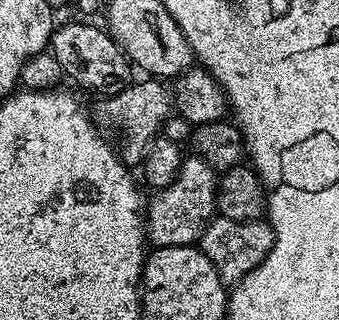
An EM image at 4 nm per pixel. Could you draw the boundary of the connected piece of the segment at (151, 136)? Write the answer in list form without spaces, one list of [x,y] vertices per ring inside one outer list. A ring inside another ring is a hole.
[[[141,78],[136,82],[127,85],[119,94],[98,99],[97,105],[91,108],[91,119],[98,129],[106,130],[110,128],[113,132],[121,135],[121,148],[119,155],[126,168],[133,170],[144,161],[145,151],[149,148],[149,143],[157,139],[161,128],[171,116],[171,92],[165,88],[160,79]],[[145,79],[145,80],[141,80]],[[161,128],[161,129],[160,129]]]

